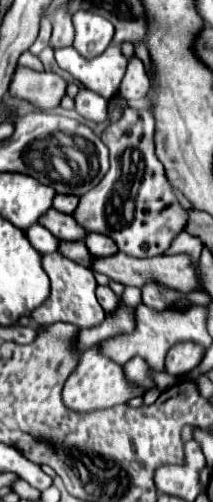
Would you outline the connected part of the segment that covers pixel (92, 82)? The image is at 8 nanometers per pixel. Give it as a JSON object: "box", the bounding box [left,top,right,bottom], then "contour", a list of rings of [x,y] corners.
{"box":[55,44,129,100],"contour":[[[113,44],[91,60],[83,58],[73,46],[55,48],[55,60],[59,68],[67,70],[73,78],[85,84],[87,90],[93,90],[107,100],[119,92],[119,84],[129,64],[129,58],[121,52],[119,46]]]}

